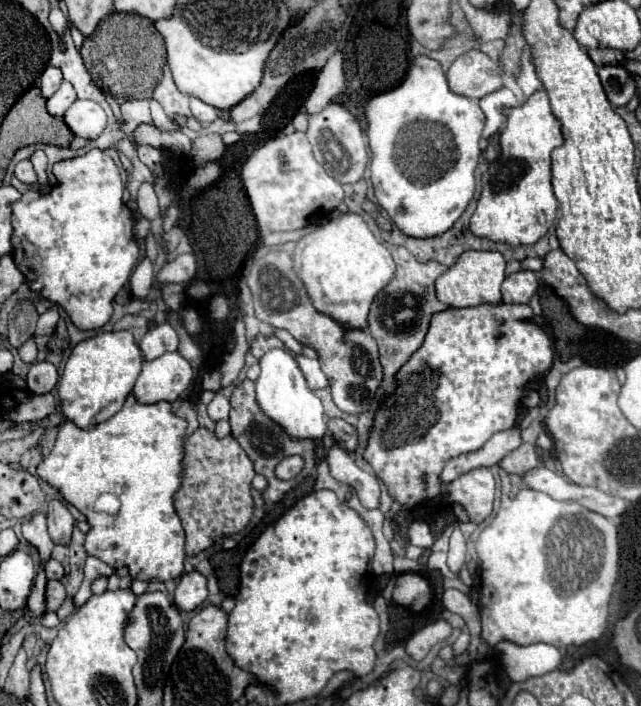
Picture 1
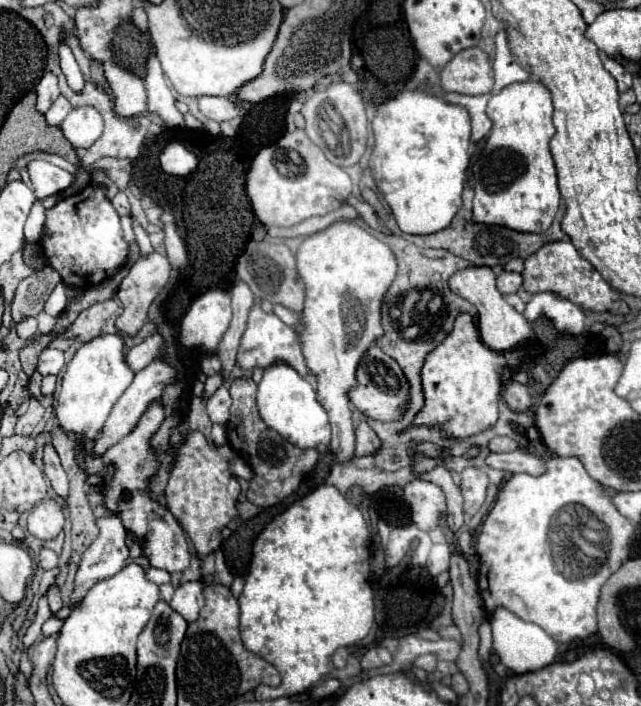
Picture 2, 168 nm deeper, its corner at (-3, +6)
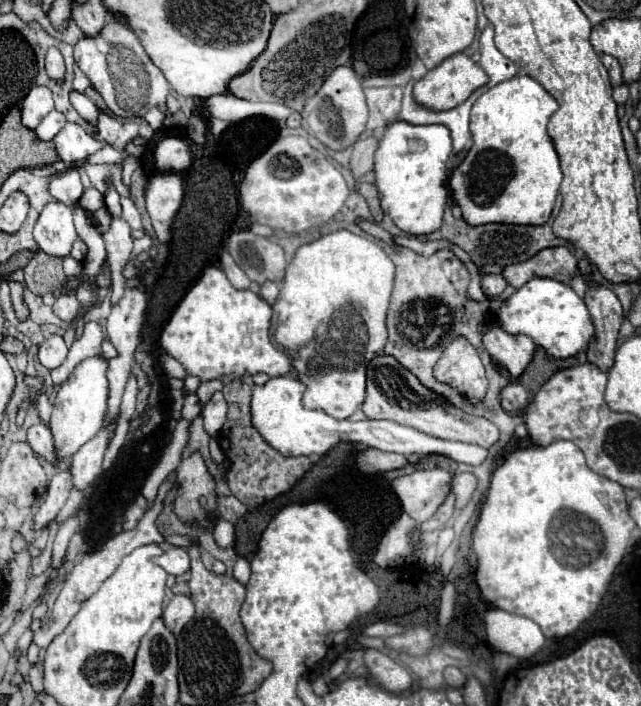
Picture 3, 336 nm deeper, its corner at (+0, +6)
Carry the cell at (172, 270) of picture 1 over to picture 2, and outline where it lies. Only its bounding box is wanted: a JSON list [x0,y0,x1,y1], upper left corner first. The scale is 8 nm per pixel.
[116,254,170,336]

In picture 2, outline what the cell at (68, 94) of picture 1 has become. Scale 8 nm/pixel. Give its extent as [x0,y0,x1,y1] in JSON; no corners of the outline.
[44,96,72,126]

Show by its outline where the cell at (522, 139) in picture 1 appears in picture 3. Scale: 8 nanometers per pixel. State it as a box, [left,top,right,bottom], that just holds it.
[449,76,561,226]

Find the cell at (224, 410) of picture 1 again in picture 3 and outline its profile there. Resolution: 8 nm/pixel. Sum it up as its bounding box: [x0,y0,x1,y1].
[201,392,227,436]

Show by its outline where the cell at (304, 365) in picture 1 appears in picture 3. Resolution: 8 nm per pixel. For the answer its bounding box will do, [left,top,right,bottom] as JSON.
[161,266,293,380]

